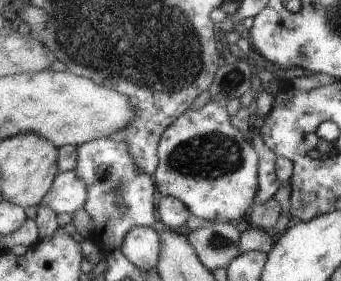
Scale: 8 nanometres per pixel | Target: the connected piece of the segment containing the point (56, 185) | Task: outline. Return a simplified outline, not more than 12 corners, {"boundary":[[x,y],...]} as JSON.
{"boundary":[[59,172],[38,207],[56,214],[83,208],[85,182]]}

